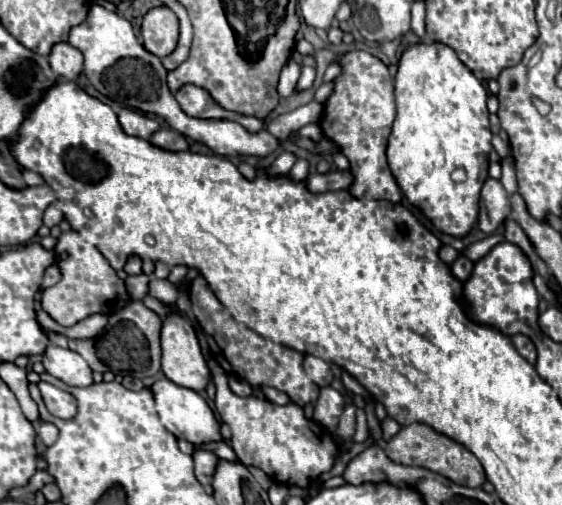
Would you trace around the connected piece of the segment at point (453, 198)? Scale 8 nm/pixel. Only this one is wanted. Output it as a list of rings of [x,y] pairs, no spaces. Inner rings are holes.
[[[418,43],[418,45],[412,45],[408,47],[404,53],[402,53],[402,59],[400,59],[400,65],[398,65],[398,73],[396,73],[396,107],[398,107],[398,115],[396,115],[396,121],[394,121],[394,127],[392,127],[392,133],[390,133],[390,139],[388,139],[388,165],[390,165],[390,171],[398,183],[398,187],[402,189],[402,193],[406,195],[406,199],[418,207],[424,217],[440,231],[440,233],[446,233],[446,235],[452,235],[452,237],[464,237],[470,233],[470,229],[474,227],[474,223],[478,221],[478,201],[480,201],[480,189],[484,185],[484,181],[488,179],[488,155],[492,151],[492,145],[490,145],[490,139],[493,134],[490,133],[489,112],[486,109],[486,101],[488,101],[488,93],[486,89],[482,87],[482,83],[472,75],[472,71],[458,59],[458,55],[442,45],[442,43]],[[454,169],[464,169],[466,171],[466,179],[456,183],[452,181],[452,173]]]

